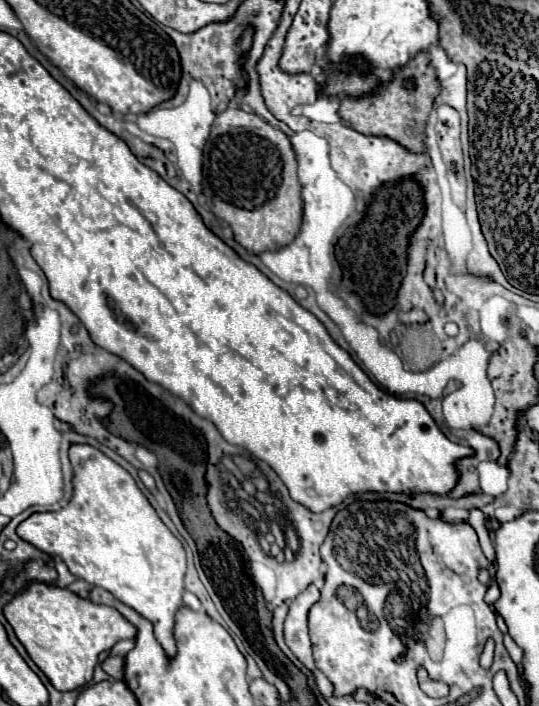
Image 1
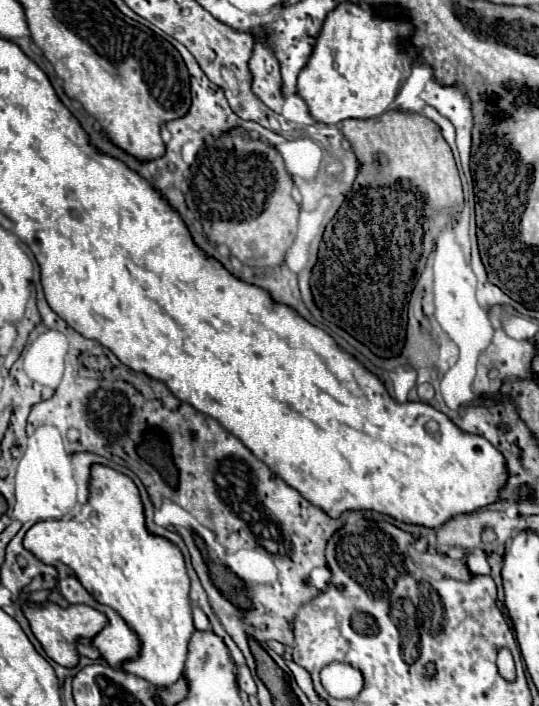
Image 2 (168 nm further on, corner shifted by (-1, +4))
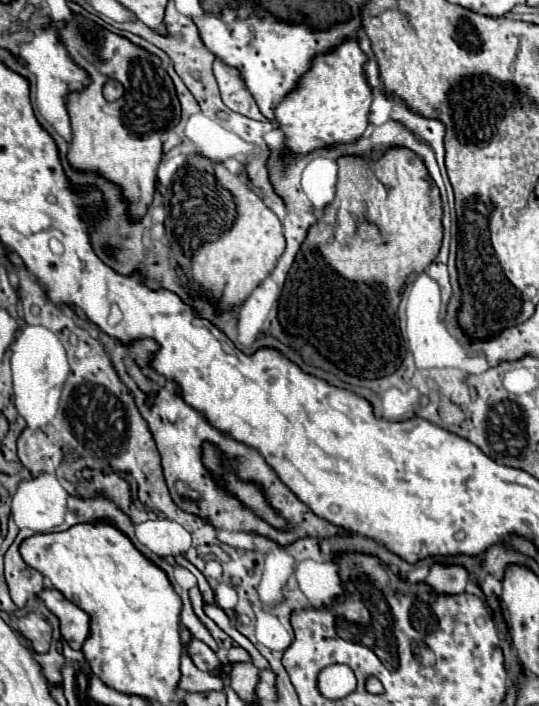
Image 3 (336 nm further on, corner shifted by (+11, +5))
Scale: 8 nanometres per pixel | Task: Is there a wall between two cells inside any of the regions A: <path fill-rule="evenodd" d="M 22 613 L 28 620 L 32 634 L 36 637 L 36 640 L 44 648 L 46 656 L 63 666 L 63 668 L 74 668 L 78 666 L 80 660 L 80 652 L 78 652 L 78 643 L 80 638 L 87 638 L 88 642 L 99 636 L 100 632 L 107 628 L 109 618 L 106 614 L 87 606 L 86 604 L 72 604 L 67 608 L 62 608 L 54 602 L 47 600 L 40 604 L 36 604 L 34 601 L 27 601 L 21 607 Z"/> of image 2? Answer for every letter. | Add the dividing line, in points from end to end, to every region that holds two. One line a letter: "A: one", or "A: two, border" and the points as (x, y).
A: one

